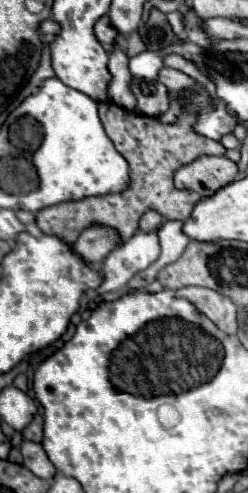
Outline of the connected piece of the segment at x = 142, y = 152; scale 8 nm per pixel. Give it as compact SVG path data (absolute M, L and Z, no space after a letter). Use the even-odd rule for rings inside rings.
M99 100L99 118L107 136L113 140L117 152L129 164L131 172L129 190L123 190L121 194L107 194L105 198L85 198L81 202L43 208L35 214L37 228L47 236L57 236L65 244L73 244L85 228L93 224L103 224L117 232L119 244L125 244L135 234L139 216L149 210L165 216L165 220L181 220L181 222L187 220L201 198L199 194L177 190L173 186L173 174L175 170L193 162L201 154L223 156L227 152L223 144L209 142L207 138L197 138L197 134L189 130L189 118L181 118L181 114L177 116L175 124L161 124L157 118L129 112L113 104L111 100Z

